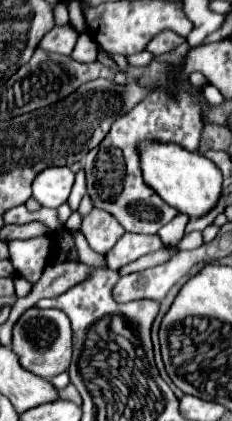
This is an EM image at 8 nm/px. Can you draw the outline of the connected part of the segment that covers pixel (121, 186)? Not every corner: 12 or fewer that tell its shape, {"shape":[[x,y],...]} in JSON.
{"shape":[[149,93],[85,157],[93,207],[129,233],[179,211],[143,183],[135,147],[199,147],[199,105]]}

